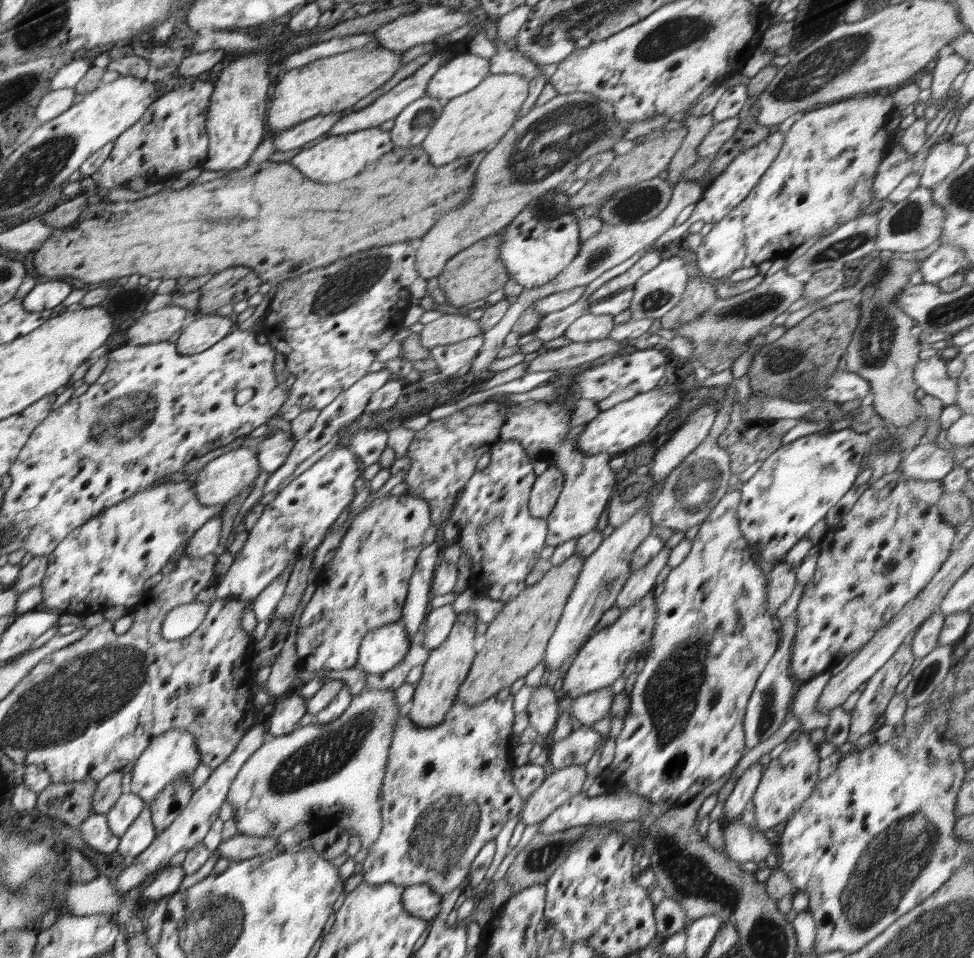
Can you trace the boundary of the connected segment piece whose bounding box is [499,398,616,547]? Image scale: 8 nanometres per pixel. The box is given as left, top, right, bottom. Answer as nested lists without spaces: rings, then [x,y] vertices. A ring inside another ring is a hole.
[[[559,399],[550,400],[548,402],[536,402],[536,404],[520,404],[520,406],[512,406],[508,408],[506,416],[504,417],[504,424],[502,424],[499,432],[499,440],[515,440],[518,441],[524,452],[527,454],[529,460],[536,458],[536,460],[543,459],[550,463],[550,466],[561,468],[565,472],[565,481],[563,489],[557,498],[557,503],[554,506],[547,520],[547,537],[545,546],[558,546],[571,538],[579,537],[580,535],[590,532],[596,528],[600,516],[604,509],[608,507],[610,497],[613,494],[613,488],[616,486],[616,472],[610,469],[608,463],[614,457],[607,452],[600,454],[584,454],[579,451],[576,443],[564,441],[564,436],[568,432],[570,425],[570,418],[577,400],[574,399]]]

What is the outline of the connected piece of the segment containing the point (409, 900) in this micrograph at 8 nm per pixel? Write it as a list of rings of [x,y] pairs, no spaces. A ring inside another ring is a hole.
[[[426,883],[407,886],[403,892],[403,908],[422,920],[434,918],[441,909],[443,897],[429,889]]]

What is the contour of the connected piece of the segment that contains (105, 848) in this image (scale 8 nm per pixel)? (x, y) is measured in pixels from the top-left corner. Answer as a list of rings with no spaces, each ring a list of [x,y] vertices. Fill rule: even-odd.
[[[92,813],[78,826],[80,834],[86,845],[107,856],[115,852],[119,846],[119,836],[116,836],[107,823],[107,816]]]

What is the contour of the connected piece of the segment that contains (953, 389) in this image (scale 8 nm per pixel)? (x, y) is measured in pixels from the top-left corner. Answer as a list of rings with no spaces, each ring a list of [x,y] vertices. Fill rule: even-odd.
[[[938,355],[919,360],[914,368],[913,382],[926,394],[942,400],[944,406],[955,404],[958,392],[958,378],[950,378],[946,369],[947,360]]]

